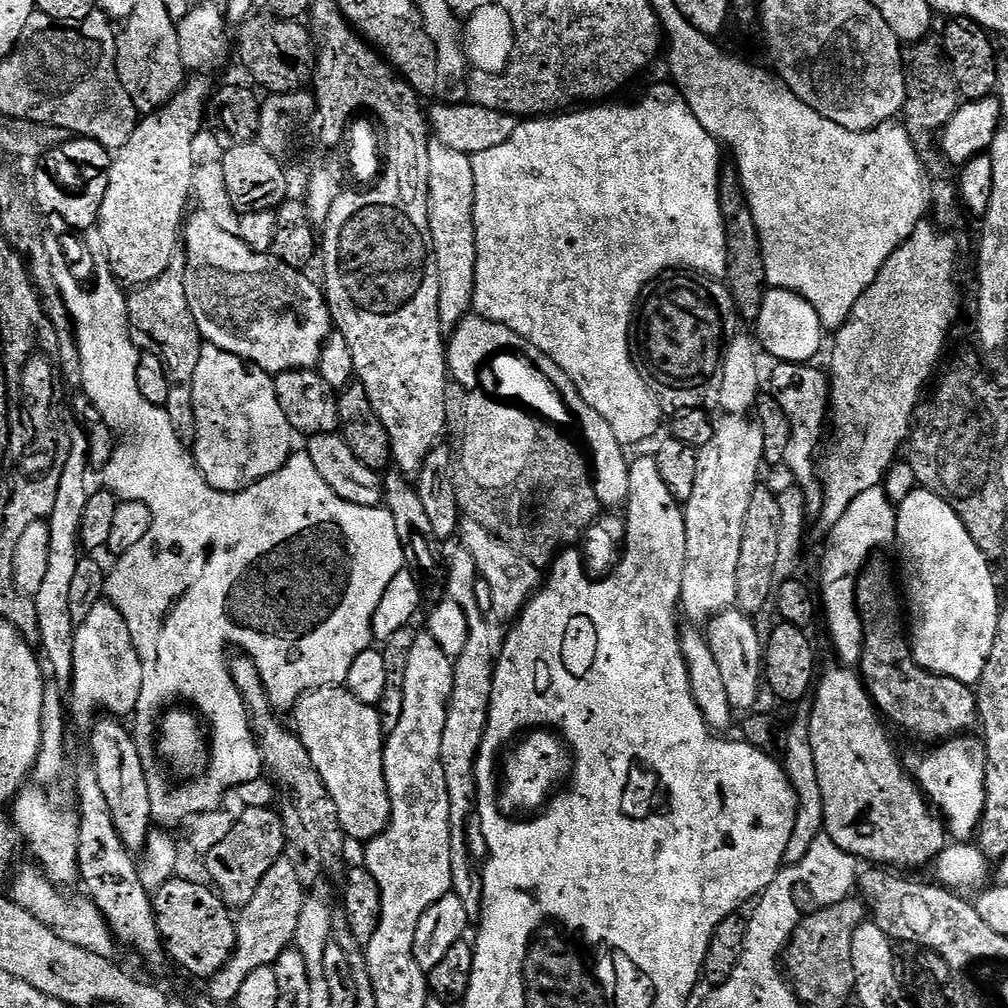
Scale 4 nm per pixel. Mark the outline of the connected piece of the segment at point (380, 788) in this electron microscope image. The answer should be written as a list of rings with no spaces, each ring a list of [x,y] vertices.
[[[329,686],[305,692],[303,698],[296,701],[294,715],[294,731],[300,737],[302,746],[306,746],[310,762],[314,762],[322,782],[326,782],[326,790],[330,790],[334,806],[338,806],[338,818],[344,827],[345,837],[352,839],[353,836],[356,840],[367,842],[383,834],[388,826],[388,819],[392,816],[392,798],[388,793],[384,773],[386,733],[380,721],[379,711],[373,705],[354,698],[354,694],[348,691],[347,687]]]

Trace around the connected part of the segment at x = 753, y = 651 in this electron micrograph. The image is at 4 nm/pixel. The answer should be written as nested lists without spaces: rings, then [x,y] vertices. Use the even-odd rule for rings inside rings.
[[[739,610],[721,612],[709,621],[706,626],[708,645],[714,654],[714,662],[718,662],[718,670],[722,673],[722,682],[726,685],[726,694],[730,697],[730,706],[737,712],[748,714],[753,711],[756,699],[762,692],[764,674],[764,650],[762,632],[752,625],[753,617]]]

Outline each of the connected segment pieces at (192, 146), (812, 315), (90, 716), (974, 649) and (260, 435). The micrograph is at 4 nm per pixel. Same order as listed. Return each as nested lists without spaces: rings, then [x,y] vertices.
[[[189,75],[184,87],[181,88],[179,94],[174,97],[174,99],[163,104],[158,111],[147,113],[147,115],[137,123],[134,134],[130,134],[130,142],[126,142],[126,146],[115,149],[112,157],[112,165],[108,167],[106,173],[108,177],[108,185],[106,186],[106,194],[102,198],[102,206],[100,207],[98,233],[100,232],[100,240],[104,243],[101,244],[103,251],[108,253],[108,267],[111,268],[112,273],[116,275],[116,278],[120,281],[121,285],[139,286],[154,282],[154,278],[158,278],[168,269],[170,262],[177,256],[178,249],[181,247],[182,229],[185,227],[186,213],[189,211],[188,200],[190,204],[190,197],[192,196],[192,176],[196,173],[196,166],[198,163],[198,157],[196,157],[196,135],[199,134],[200,127],[205,127],[208,102],[214,91],[214,84],[211,84],[211,82],[204,76],[207,75]]]
[[[768,288],[765,291],[754,328],[759,347],[767,355],[769,352],[774,358],[773,361],[785,364],[807,364],[815,361],[826,335],[824,323],[818,318],[818,310],[814,310],[814,306],[806,302],[806,298],[785,288]]]
[[[101,602],[90,610],[86,622],[76,625],[74,674],[70,689],[71,719],[81,720],[88,726],[101,713],[112,718],[131,717],[142,695],[142,662],[138,658],[138,650],[134,650],[130,626],[126,626],[126,618],[122,618],[111,602]]]
[[[923,490],[911,492],[907,498],[898,504],[898,511],[896,513],[896,539],[894,544],[895,547],[900,547],[900,560],[904,563],[902,592],[906,597],[906,612],[910,617],[910,655],[916,659],[918,666],[922,666],[927,672],[936,672],[940,676],[958,678],[958,682],[975,686],[979,682],[982,670],[986,666],[986,658],[990,658],[990,646],[994,646],[994,634],[998,630],[998,622],[1002,615],[1000,596],[996,593],[996,580],[992,577],[993,565],[990,563],[988,557],[982,554],[982,550],[978,550],[978,546],[974,546],[974,538],[970,538],[970,534],[966,530],[962,518],[958,518],[955,510],[942,498],[938,498],[938,494],[934,494],[933,492]]]
[[[204,342],[200,346],[198,366],[190,373],[190,380],[192,380],[192,420],[196,423],[194,459],[198,470],[206,478],[206,482],[211,488],[219,492],[244,492],[250,486],[257,484],[262,478],[266,478],[270,474],[277,472],[291,458],[294,451],[294,445],[292,445],[294,433],[290,422],[286,418],[286,414],[282,414],[282,406],[278,402],[278,394],[276,393],[276,382],[269,373],[263,372],[261,368],[249,364],[248,361],[238,358],[218,346]]]

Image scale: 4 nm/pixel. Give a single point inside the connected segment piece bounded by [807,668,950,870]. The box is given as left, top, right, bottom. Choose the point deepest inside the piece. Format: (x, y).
(873, 808)

